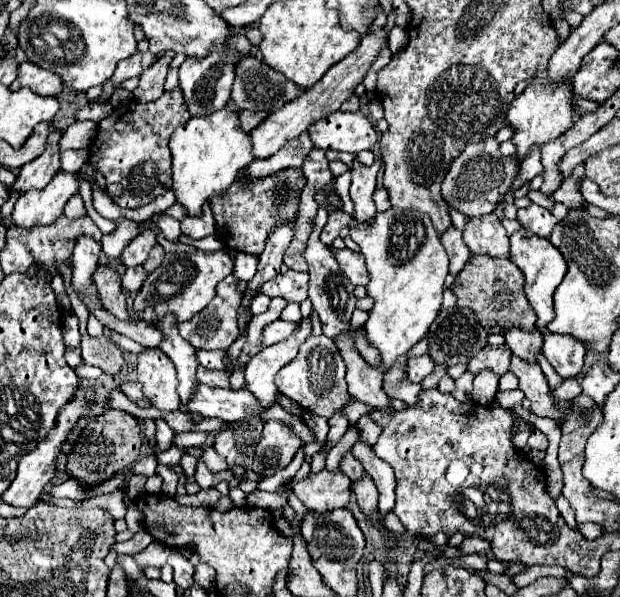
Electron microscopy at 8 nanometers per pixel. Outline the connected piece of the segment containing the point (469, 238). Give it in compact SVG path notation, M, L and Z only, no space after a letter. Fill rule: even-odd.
M494 213L468 219L468 225L464 229L464 243L474 255L506 259L510 251L510 241L506 237L506 231Z

